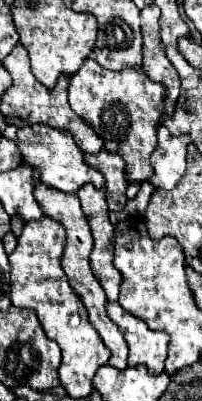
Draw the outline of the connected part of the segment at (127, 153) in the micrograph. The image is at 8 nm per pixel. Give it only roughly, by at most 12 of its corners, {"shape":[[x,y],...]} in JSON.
{"shape":[[84,60],[68,102],[130,182],[152,176],[166,88]]}

